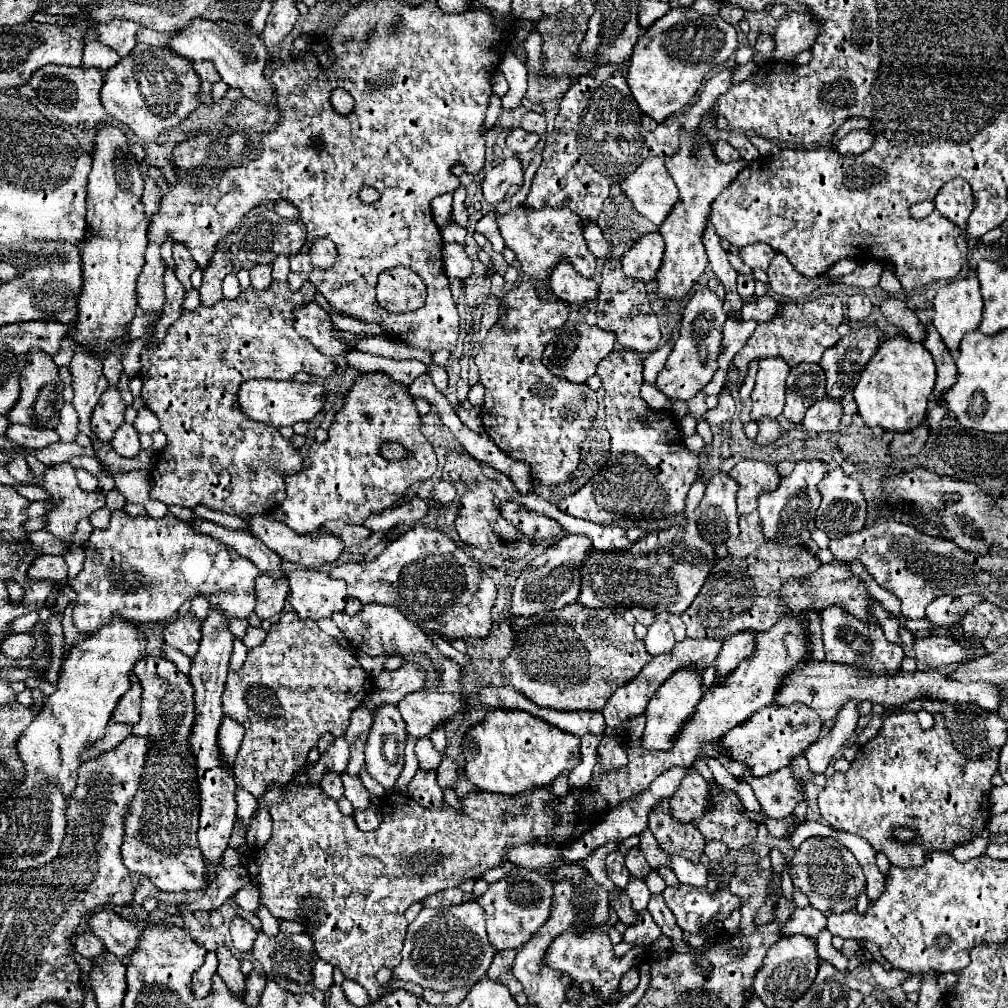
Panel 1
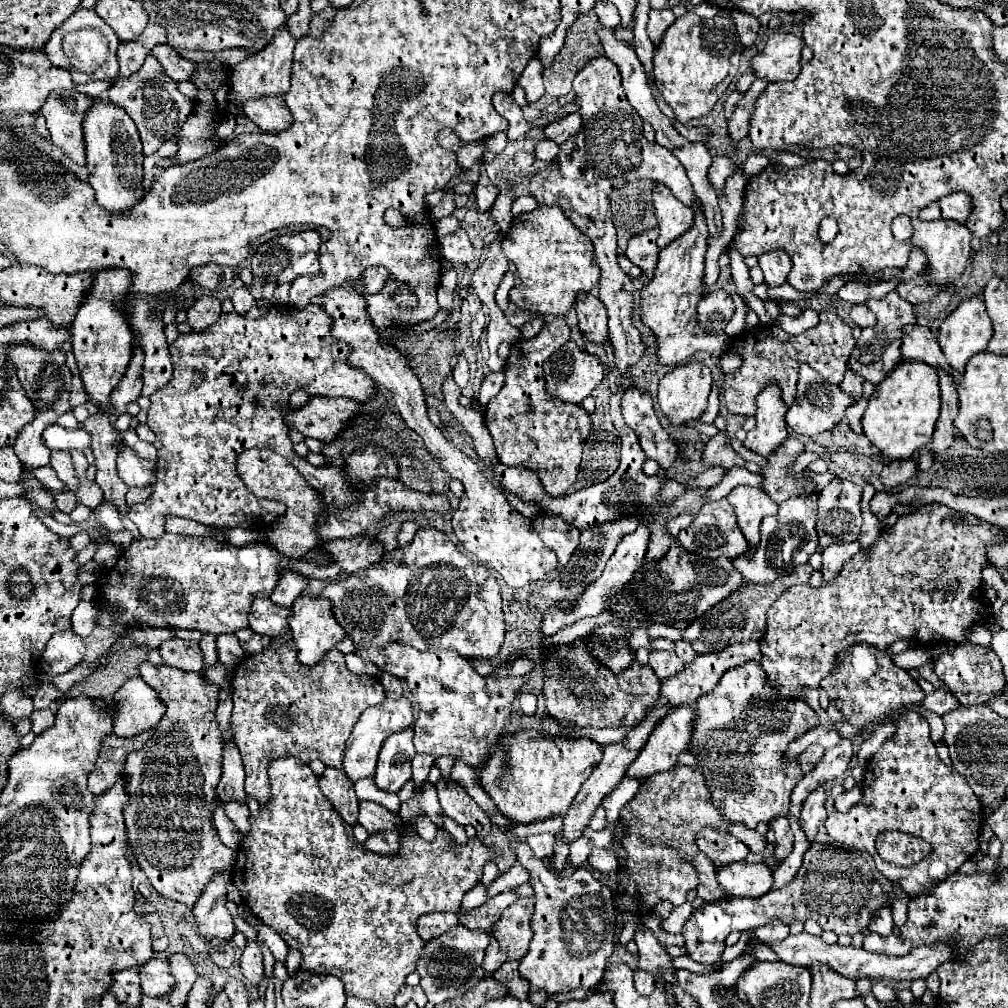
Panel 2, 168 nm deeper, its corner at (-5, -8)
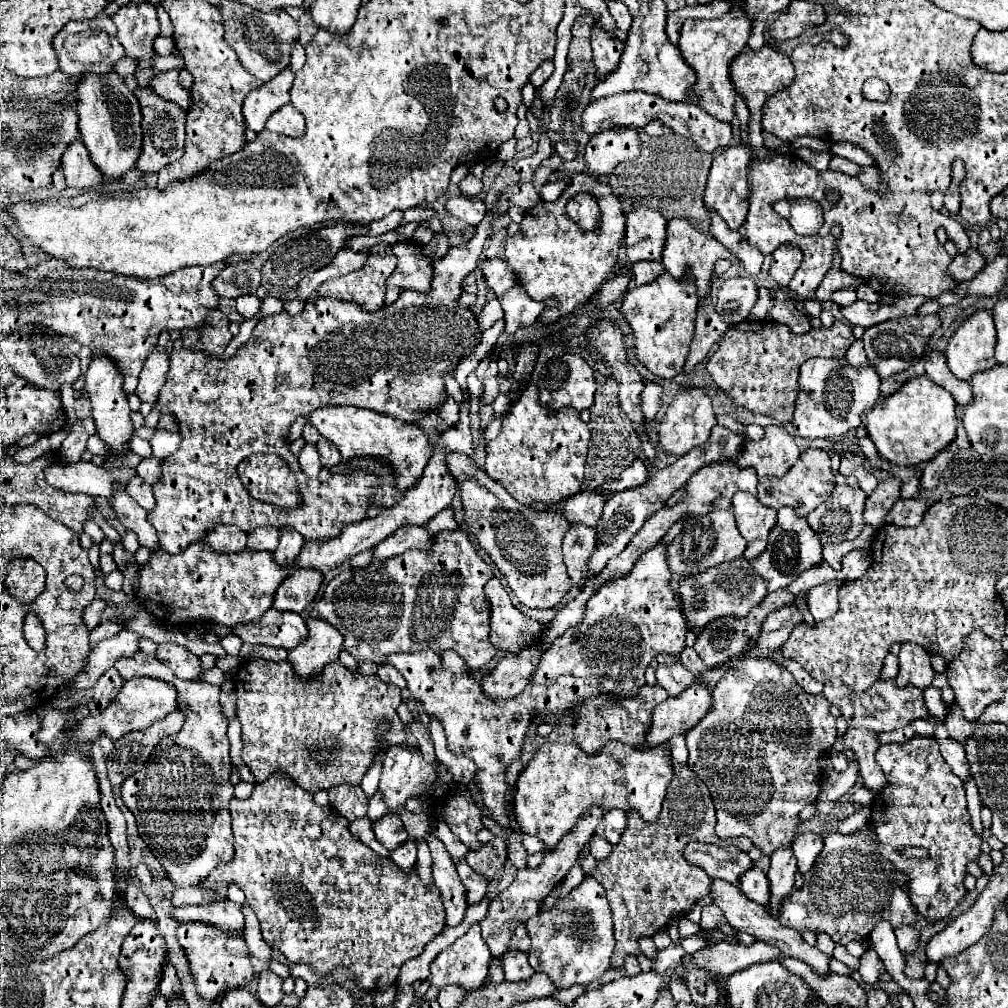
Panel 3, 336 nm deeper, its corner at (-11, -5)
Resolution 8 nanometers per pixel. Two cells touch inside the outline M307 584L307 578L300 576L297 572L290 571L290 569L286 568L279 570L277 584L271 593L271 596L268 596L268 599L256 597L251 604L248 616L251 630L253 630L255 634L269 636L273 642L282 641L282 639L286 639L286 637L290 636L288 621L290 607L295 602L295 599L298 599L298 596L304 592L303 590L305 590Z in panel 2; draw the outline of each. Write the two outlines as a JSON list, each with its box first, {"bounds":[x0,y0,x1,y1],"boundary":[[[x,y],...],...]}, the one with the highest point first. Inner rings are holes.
[{"bounds":[268,568,307,608],"boundary":[[[283,568],[279,570],[277,584],[268,599],[272,599],[281,607],[290,608],[295,599],[298,599],[298,596],[304,592],[303,590],[305,590],[307,584],[306,577],[290,571],[290,569]]]},{"bounds":[249,598,290,641],"boundary":[[[254,598],[249,612],[249,626],[255,634],[267,635],[272,641],[282,641],[290,636],[290,608],[281,607],[272,599]]]}]

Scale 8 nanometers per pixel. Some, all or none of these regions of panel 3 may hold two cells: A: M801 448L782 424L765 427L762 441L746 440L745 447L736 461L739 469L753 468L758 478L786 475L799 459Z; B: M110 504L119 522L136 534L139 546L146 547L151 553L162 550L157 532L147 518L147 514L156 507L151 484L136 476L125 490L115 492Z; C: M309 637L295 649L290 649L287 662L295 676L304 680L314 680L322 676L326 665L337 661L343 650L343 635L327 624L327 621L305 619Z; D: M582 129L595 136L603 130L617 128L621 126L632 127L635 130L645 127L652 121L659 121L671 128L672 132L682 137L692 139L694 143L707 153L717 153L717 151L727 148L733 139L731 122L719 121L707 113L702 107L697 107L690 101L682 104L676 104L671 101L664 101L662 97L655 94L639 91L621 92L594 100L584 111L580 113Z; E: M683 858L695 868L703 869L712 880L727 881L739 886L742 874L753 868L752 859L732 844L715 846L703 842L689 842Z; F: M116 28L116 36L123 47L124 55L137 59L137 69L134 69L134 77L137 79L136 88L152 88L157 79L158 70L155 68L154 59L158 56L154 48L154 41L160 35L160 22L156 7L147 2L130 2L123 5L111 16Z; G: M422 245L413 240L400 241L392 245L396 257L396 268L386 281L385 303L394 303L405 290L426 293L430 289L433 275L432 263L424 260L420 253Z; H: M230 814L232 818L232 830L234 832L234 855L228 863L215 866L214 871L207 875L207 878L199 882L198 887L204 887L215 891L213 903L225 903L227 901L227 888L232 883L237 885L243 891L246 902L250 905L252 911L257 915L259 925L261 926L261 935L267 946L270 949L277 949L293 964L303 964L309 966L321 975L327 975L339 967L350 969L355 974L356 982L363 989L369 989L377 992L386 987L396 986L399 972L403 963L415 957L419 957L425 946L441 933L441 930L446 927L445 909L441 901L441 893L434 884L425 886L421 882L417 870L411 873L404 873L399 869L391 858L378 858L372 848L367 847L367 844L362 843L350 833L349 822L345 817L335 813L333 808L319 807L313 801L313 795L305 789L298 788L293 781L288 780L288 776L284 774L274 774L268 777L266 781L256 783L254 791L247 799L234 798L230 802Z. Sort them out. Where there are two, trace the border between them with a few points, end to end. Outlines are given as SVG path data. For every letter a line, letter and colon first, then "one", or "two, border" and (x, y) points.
A: one
B: two, border (123, 490), (136, 502), (146, 514)
C: one
D: one
E: one
F: one
G: one
H: one

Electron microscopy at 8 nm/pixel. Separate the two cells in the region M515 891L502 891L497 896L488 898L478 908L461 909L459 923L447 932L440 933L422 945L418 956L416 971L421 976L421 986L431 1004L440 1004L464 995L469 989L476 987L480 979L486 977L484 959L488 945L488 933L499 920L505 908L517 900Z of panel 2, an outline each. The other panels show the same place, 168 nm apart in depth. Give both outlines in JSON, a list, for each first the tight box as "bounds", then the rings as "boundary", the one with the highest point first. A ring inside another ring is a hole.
[{"bounds":[458,891,517,933],"boundary":[[[502,891],[497,896],[488,898],[478,908],[461,909],[458,915],[458,921],[469,929],[481,929],[489,933],[495,922],[499,920],[501,913],[510,904],[513,904],[513,901],[516,901],[517,897],[515,891]]]},{"bounds":[416,922,488,1004],"boundary":[[[459,922],[447,932],[440,933],[422,945],[418,956],[416,971],[421,976],[421,986],[431,1004],[440,1004],[464,995],[476,987],[480,979],[486,977],[484,959],[488,945],[488,932],[469,929]]]}]

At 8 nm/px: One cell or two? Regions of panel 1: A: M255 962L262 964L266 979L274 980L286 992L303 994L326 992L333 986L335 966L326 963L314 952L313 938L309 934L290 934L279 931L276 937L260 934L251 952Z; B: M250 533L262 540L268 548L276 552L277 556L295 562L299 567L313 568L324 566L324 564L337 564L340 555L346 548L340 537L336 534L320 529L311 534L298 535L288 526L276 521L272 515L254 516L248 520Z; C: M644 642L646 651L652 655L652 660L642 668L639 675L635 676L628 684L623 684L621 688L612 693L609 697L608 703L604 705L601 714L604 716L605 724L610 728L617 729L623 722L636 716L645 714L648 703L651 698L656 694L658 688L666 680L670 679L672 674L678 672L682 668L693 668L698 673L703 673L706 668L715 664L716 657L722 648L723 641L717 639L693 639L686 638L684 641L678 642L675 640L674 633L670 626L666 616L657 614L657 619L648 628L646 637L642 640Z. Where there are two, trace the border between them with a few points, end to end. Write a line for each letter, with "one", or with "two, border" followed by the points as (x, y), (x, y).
A: one
B: one
C: two, border (677, 641), (672, 649), (653, 657)

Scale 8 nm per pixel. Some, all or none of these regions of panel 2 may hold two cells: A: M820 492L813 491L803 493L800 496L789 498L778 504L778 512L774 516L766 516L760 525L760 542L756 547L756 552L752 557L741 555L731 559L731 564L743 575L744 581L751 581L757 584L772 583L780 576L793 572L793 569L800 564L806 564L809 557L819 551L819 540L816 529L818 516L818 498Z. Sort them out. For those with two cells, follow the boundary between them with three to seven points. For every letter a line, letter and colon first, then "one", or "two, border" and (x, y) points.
A: one

